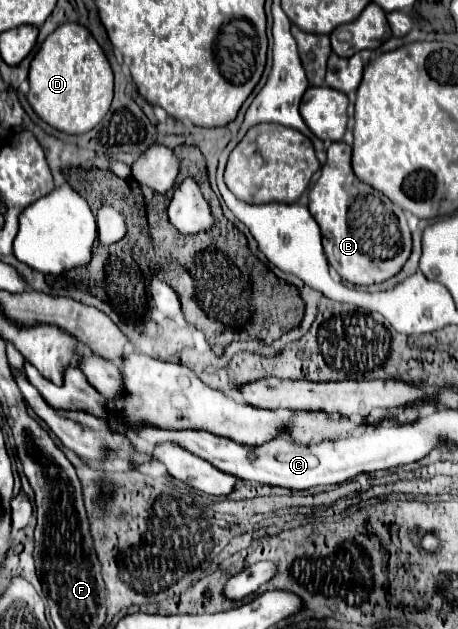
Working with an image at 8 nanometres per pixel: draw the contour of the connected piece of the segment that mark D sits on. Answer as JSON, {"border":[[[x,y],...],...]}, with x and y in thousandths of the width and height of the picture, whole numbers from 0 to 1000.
{"border":[[[140,37],[100,59],[66,100],[61,164],[114,202],[140,211],[188,211],[210,202],[245,164],[245,107],[201,52],[170,37]]]}

